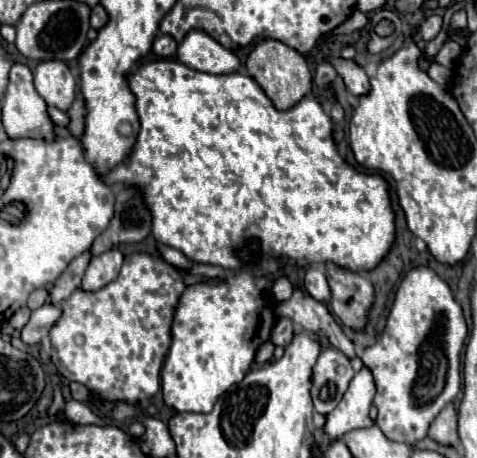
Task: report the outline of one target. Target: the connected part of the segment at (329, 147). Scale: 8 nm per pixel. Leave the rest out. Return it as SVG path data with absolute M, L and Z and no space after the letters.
M154 60L142 64L138 70L130 72L128 86L132 94L136 96L136 112L140 118L140 132L134 142L134 148L126 162L114 166L108 174L102 176L104 184L124 184L128 188L138 188L146 208L152 216L152 234L158 242L182 250L188 258L194 262L204 264L216 264L226 270L238 270L242 262L234 256L236 250L240 250L248 238L256 236L262 240L262 252L264 256L280 256L286 260L296 260L300 266L312 264L312 262L336 262L338 266L348 266L348 270L372 270L390 250L394 242L394 212L390 206L390 194L388 184L378 174L360 174L352 166L348 166L336 150L336 144L332 140L332 120L322 110L322 106L312 98L302 98L296 106L288 110L276 110L268 96L262 92L258 82L246 74L230 72L230 74L206 74L188 68L182 62L176 60Z

